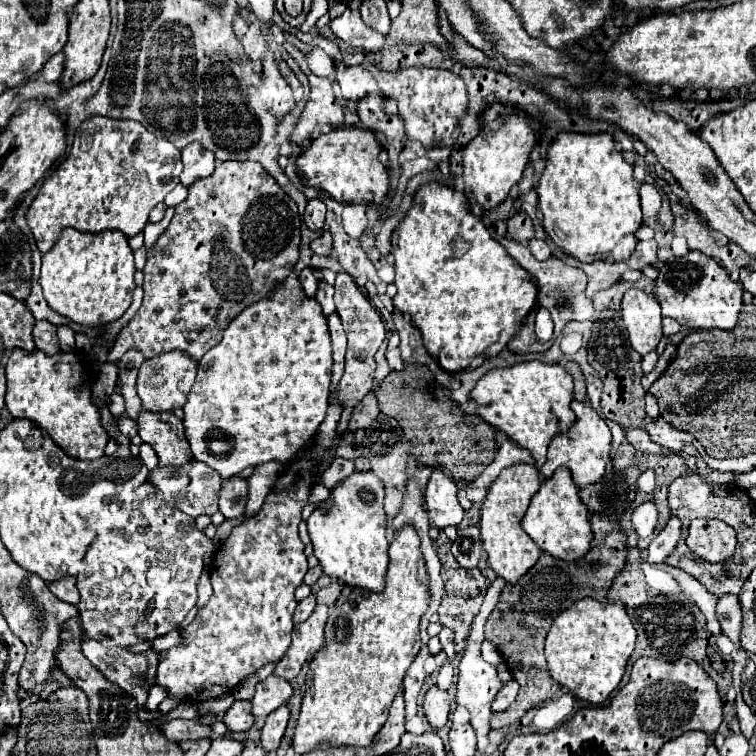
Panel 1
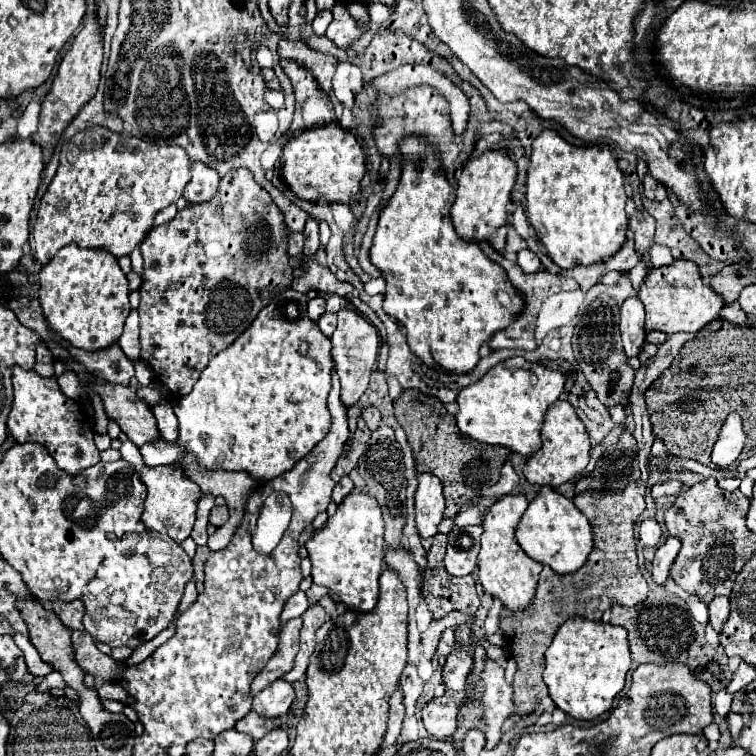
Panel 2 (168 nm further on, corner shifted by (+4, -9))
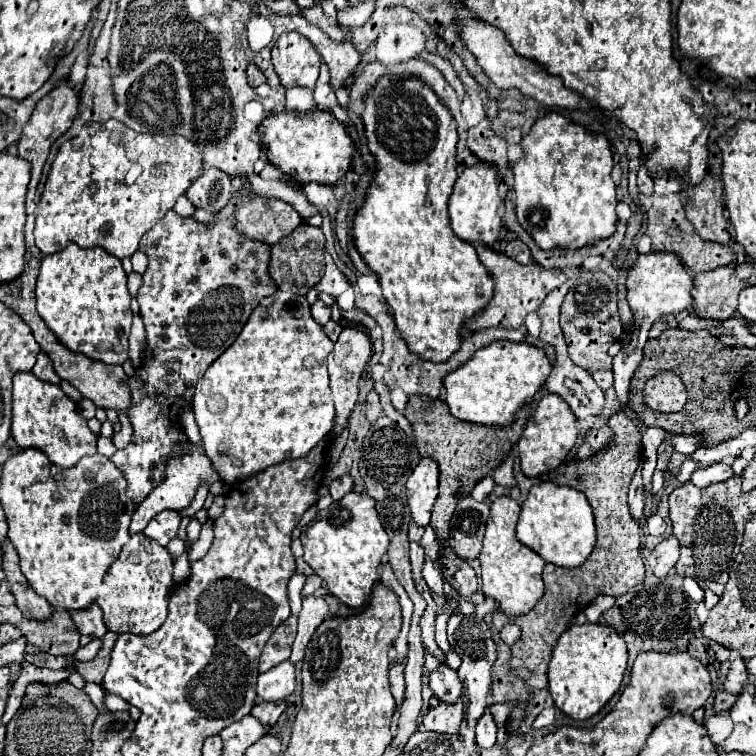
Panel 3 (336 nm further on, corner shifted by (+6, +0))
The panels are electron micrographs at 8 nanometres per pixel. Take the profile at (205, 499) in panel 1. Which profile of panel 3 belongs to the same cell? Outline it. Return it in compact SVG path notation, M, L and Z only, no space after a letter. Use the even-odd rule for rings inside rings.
M162 510L150 520L144 534L152 536L154 540L160 540L160 544L166 546L172 538L178 536L180 524L182 524L182 514L178 510Z

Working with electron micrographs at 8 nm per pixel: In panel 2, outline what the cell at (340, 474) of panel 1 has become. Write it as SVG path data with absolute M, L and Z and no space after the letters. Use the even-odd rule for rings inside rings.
M342 477L340 479L340 483L336 483L336 487L334 487L334 493L332 493L332 499L334 499L334 503L336 505L340 505L342 503L342 499L350 493L354 489L354 485L352 485L352 479L350 477Z

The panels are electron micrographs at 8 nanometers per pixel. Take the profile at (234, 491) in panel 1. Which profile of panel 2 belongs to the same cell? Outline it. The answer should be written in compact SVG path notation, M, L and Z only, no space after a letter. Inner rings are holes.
M214 505L210 511L210 523L214 527L220 527L228 521L228 507L226 505Z

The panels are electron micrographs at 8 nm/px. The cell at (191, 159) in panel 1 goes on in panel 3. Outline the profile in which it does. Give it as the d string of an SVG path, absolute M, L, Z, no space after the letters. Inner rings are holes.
M216 166L202 168L202 174L192 180L186 190L186 198L206 212L218 212L232 192L232 178Z

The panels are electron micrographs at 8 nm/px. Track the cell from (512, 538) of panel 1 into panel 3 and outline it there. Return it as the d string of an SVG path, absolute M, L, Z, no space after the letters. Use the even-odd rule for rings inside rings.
M498 496L490 504L490 518L486 522L486 534L482 542L482 552L478 556L480 566L482 566L482 592L498 602L498 608L506 616L518 616L524 612L530 612L534 604L540 600L544 594L544 584L542 584L542 568L544 560L520 544L514 536L516 532L516 522L520 516L520 504L512 500L510 496Z

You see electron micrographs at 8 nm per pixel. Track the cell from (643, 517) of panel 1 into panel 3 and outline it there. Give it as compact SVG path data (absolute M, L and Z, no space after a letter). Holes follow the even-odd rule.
M652 514L648 520L646 520L646 528L652 536L662 536L666 532L666 522L658 516L658 514Z

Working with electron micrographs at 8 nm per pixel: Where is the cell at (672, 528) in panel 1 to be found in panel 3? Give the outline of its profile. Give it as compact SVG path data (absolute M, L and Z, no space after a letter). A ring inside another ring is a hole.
M674 536L664 538L654 548L654 558L656 558L656 562L654 562L654 574L658 578L666 576L674 568L674 564L678 562L678 556L680 556L680 544L678 544L678 540Z

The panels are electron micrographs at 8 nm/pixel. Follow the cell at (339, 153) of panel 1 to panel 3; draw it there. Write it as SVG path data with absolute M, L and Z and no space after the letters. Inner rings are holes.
M284 110L280 114L268 116L258 132L262 132L262 146L266 148L268 160L282 170L284 176L298 184L330 184L334 186L352 166L352 156L356 150L354 140L348 136L344 124L340 124L332 112L310 110L306 114Z

